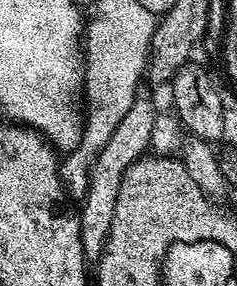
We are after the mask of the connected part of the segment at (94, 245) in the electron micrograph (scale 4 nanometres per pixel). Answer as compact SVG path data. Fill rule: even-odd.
M139 91L130 111L122 118L115 132L106 142L106 148L96 155L96 160L91 168L91 176L88 181L87 196L81 201L79 217L79 238L82 240L83 256L85 263L99 263L104 246L108 241L110 224L114 218L114 207L117 204L118 191L122 184L122 176L125 175L130 164L143 157L150 148L152 126L158 113L151 98Z

